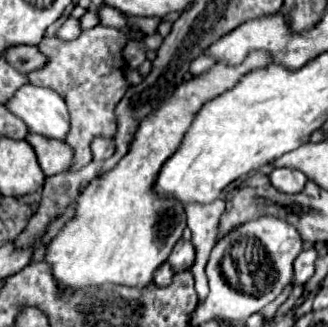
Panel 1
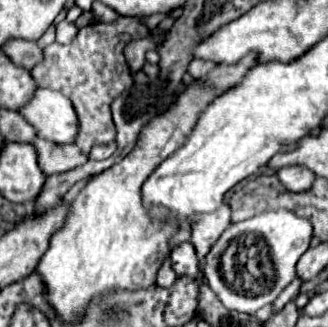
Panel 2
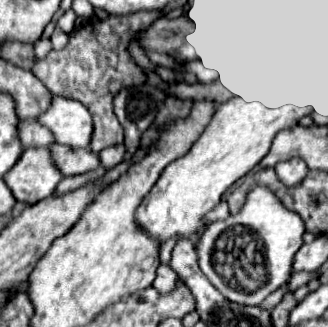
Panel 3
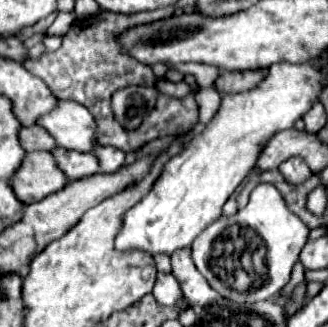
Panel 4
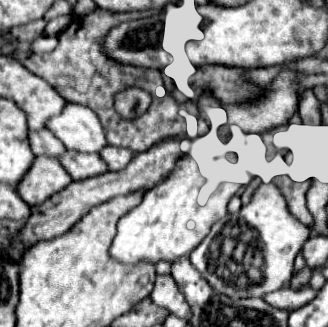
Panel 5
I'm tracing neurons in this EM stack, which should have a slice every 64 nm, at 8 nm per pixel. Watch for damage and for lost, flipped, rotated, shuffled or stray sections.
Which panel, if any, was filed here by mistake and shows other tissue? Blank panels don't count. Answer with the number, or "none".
none

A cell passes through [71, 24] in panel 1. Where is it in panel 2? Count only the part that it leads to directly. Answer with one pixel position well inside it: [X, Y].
[66, 32]

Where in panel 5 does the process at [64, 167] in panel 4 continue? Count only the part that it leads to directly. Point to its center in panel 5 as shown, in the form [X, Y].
[81, 167]

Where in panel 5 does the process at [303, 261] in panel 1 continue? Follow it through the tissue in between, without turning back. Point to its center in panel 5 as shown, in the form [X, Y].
[316, 250]

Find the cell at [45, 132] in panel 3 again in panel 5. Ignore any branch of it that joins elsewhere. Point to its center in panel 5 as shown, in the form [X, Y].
[46, 143]

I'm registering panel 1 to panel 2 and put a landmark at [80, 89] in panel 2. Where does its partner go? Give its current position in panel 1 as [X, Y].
[79, 87]

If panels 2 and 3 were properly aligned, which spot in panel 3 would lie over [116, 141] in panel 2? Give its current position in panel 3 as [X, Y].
[122, 139]

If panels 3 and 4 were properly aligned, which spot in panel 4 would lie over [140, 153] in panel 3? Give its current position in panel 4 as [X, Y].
[136, 152]

